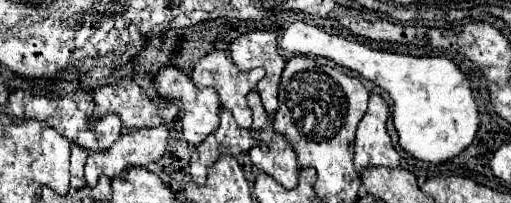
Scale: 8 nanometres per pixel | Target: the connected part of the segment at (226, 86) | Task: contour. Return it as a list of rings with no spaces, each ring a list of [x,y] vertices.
[[[213,50],[213,52],[205,54],[205,56],[195,64],[195,68],[193,68],[193,72],[191,72],[191,80],[195,82],[195,86],[213,86],[213,88],[217,90],[217,94],[219,94],[221,106],[233,112],[235,122],[237,122],[241,128],[251,128],[251,108],[247,106],[245,96],[247,96],[247,92],[251,92],[251,90],[257,88],[257,82],[263,78],[263,74],[265,74],[263,68],[253,68],[253,70],[249,70],[249,72],[241,72],[241,70],[235,66],[235,62],[233,62],[233,58],[229,56],[229,52],[225,52],[225,50]]]

